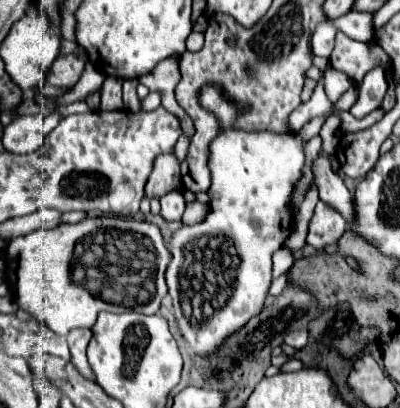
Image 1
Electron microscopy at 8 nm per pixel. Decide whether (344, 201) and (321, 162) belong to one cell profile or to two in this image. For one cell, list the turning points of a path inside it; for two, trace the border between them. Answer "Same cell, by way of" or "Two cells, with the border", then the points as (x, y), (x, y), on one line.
Same cell, by way of (333, 182)

